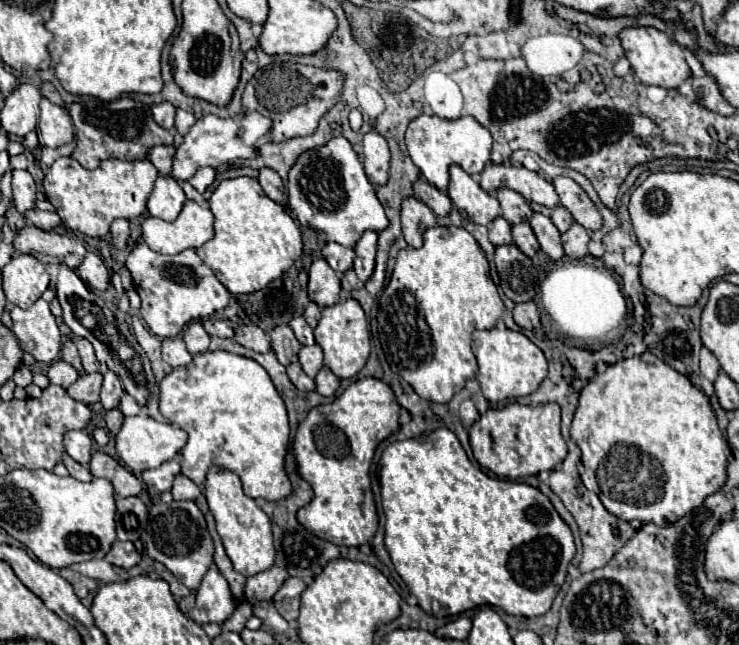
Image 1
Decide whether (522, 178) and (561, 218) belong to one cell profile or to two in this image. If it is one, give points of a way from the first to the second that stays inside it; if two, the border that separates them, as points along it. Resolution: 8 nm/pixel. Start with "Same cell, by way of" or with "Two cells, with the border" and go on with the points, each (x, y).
Two cells, with the border (529, 204), (539, 203), (540, 205), (544, 205), (544, 207), (549, 208), (557, 207), (559, 204)

